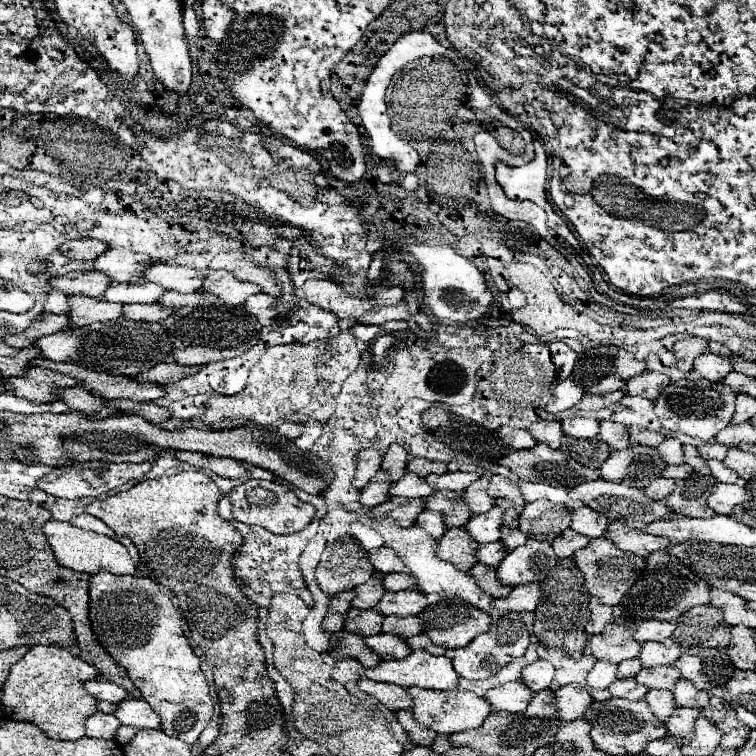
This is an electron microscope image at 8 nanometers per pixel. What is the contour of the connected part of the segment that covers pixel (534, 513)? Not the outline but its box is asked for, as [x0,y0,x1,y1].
[520,501,572,539]

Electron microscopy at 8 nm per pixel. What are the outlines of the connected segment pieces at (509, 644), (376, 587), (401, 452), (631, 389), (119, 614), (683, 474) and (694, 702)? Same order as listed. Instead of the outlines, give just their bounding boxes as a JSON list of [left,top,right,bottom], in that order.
[[450,613,530,679],[352,575,384,609],[382,443,410,481],[626,371,670,399],[90,571,214,745],[662,463,694,479],[672,679,708,709]]

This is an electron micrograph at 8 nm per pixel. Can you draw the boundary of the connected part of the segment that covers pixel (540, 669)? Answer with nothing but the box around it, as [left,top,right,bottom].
[522,659,554,691]

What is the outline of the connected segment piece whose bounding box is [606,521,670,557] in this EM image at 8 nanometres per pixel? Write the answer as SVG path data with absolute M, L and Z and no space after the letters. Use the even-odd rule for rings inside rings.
M612 521L606 537L610 537L622 551L638 553L642 557L648 557L654 551L662 551L662 549L666 549L670 545L670 541L666 541L662 537L644 533L644 531L634 529L634 527L626 525L626 523L620 523L620 521Z

